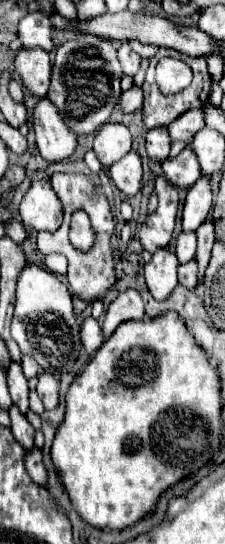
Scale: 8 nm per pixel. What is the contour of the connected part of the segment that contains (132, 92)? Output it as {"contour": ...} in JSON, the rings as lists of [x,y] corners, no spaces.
{"contour":[[[132,86],[130,90],[126,90],[122,94],[122,100],[120,100],[120,108],[126,112],[126,114],[132,114],[136,112],[138,108],[142,108],[142,102],[144,102],[144,92],[140,86]]]}

